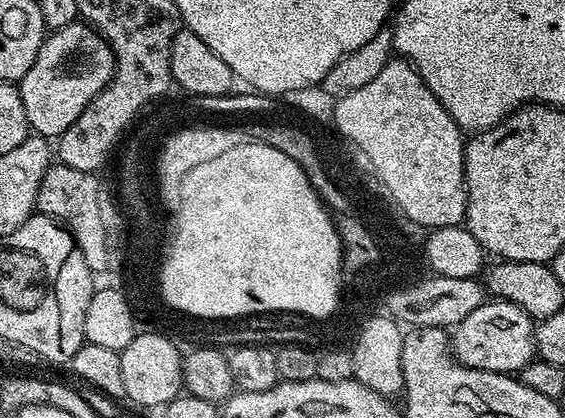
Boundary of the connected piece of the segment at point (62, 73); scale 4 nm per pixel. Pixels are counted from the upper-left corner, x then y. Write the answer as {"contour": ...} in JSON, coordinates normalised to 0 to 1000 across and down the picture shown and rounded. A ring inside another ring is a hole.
{"contour":[[[136,50],[90,77],[67,117],[60,156],[32,194],[39,251],[46,251],[51,306],[71,328],[103,328],[191,208],[205,175],[205,139],[168,65]]]}

